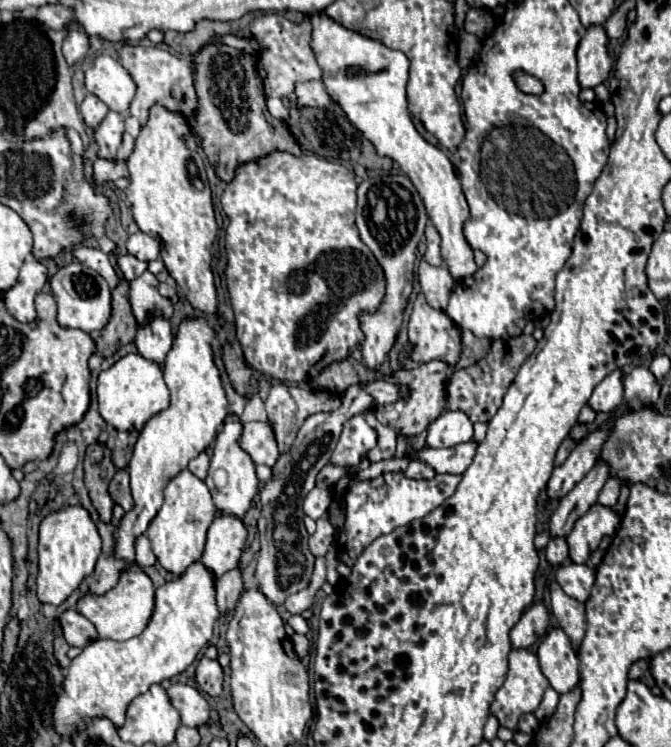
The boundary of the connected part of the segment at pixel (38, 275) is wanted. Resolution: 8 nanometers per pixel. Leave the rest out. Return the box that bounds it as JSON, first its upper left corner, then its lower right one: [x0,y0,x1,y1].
[6,258,48,322]

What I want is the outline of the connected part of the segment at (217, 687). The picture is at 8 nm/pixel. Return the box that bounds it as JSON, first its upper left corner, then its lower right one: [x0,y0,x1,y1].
[196,658,222,696]

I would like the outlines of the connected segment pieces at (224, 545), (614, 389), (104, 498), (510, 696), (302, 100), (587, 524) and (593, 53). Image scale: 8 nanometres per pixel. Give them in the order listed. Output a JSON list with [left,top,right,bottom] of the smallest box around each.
[[200,516,246,582],[588,372,622,412],[86,458,116,524],[490,648,550,730],[294,80,332,108],[566,504,621,564],[578,26,612,88]]

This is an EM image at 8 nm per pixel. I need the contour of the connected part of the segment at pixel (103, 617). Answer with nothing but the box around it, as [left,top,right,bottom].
[76,570,154,640]

